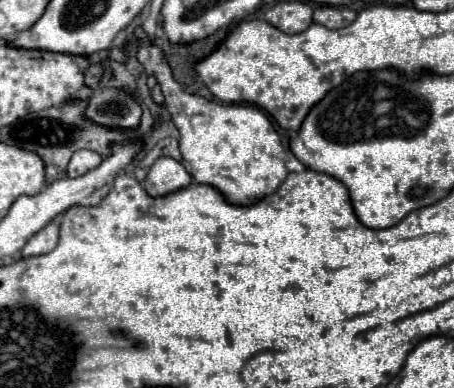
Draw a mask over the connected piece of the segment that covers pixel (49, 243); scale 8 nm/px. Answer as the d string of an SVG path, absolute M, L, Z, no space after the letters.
M51 221L37 235L29 239L29 243L21 249L21 255L31 257L31 255L49 253L57 245L57 239L59 239L59 221Z

